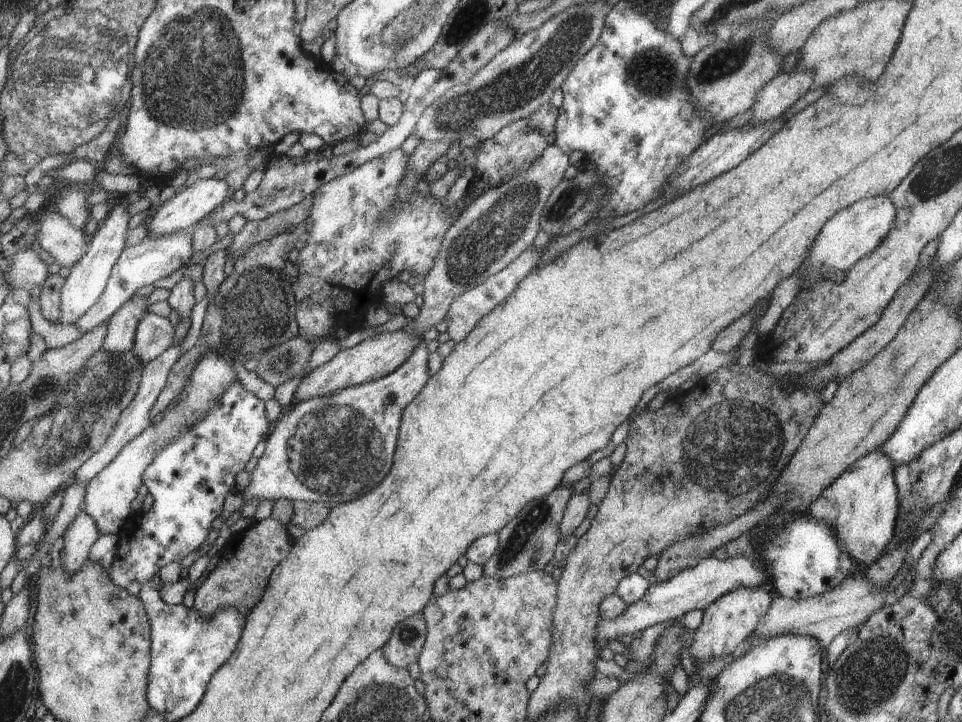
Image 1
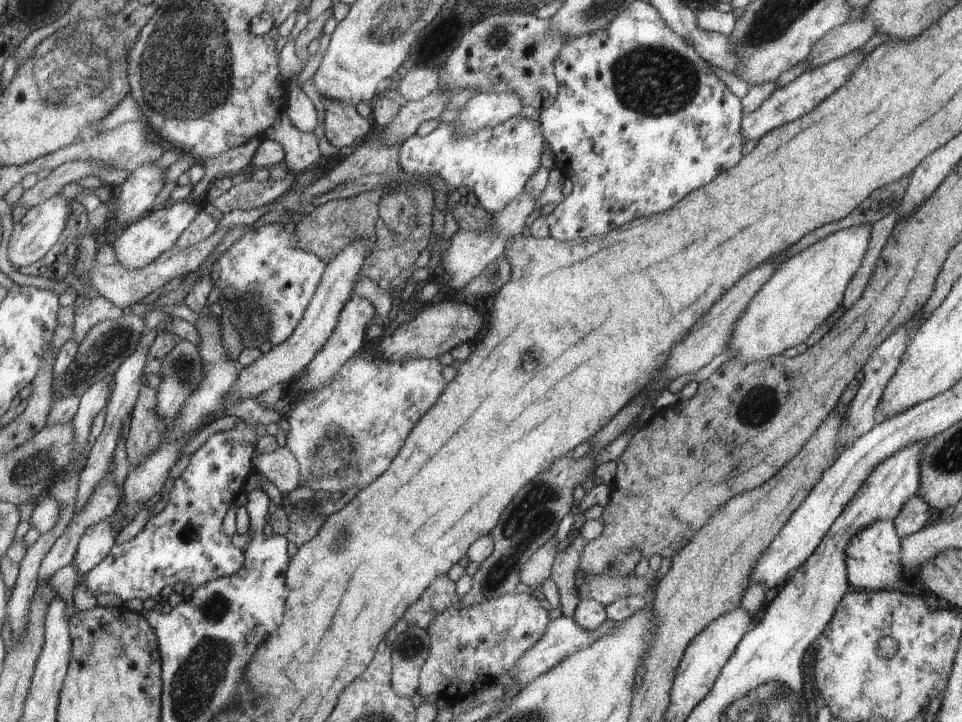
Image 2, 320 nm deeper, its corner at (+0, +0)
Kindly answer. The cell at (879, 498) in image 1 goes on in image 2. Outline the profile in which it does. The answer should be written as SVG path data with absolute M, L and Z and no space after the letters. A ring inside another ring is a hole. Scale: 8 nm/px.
M877 520L870 527L863 528L848 543L847 565L849 580L854 589L871 591L906 590L911 579L905 576L901 565L902 538L891 520Z

